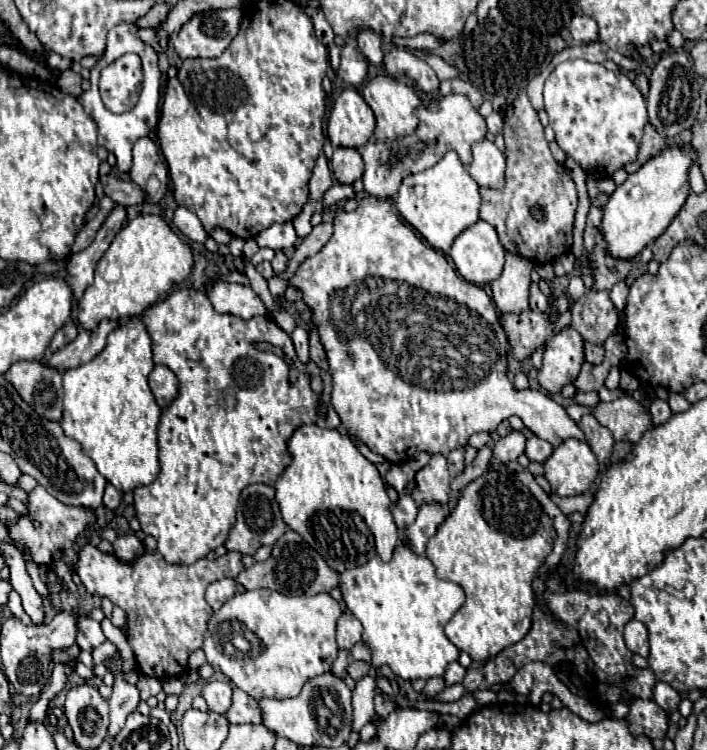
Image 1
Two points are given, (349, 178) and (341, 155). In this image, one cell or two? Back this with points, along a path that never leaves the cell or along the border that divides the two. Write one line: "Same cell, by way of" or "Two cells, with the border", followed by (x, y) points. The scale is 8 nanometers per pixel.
Same cell, by way of (337, 165)

